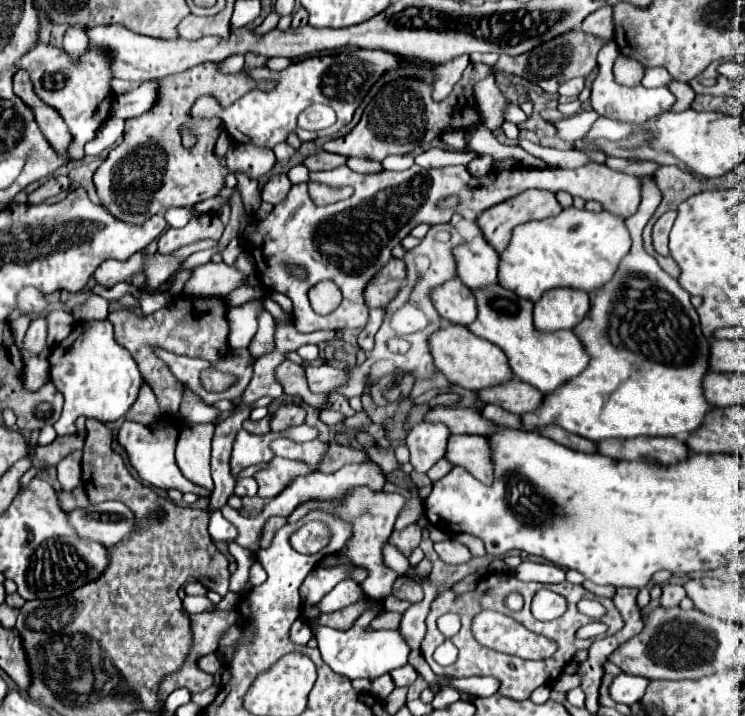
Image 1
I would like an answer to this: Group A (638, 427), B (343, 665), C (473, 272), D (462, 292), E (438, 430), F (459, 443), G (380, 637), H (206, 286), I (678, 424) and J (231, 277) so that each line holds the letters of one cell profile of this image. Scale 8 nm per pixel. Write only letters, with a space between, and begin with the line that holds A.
A I
B G
C
D
E
F
H J

